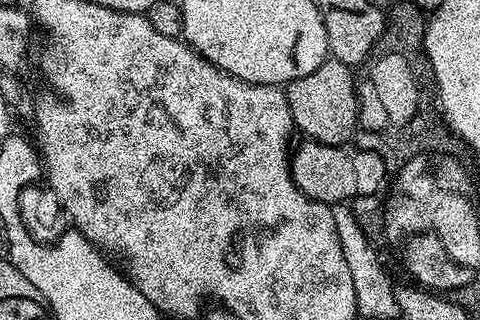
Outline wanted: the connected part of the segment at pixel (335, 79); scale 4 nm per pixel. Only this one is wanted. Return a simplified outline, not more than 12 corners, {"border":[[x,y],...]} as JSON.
{"border":[[330,57],[284,92],[294,127],[344,147],[359,86]]}

